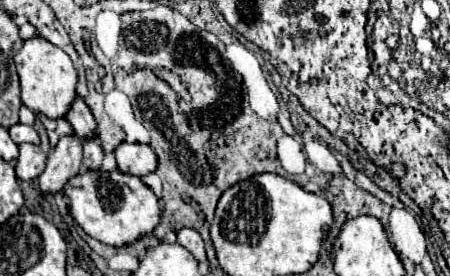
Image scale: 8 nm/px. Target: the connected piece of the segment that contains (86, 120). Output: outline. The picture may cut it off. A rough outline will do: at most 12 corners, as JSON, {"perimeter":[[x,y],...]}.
{"perimeter":[[78,96],[66,120],[80,138],[96,132],[96,122]]}

